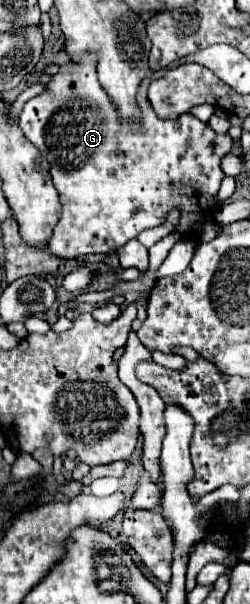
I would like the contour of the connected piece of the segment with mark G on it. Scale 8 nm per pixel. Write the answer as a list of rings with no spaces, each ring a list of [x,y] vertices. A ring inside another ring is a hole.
[[[84,53],[78,61],[70,59],[46,83],[46,89],[40,95],[32,97],[20,113],[20,127],[24,135],[40,149],[46,159],[52,159],[52,179],[62,203],[60,221],[48,239],[50,251],[62,259],[116,251],[130,239],[136,239],[144,229],[166,223],[172,209],[180,209],[180,223],[174,231],[180,233],[182,239],[198,243],[202,227],[206,223],[216,223],[214,213],[218,209],[218,203],[214,197],[218,195],[220,183],[224,179],[220,159],[232,149],[232,137],[228,133],[212,131],[208,123],[202,123],[190,113],[184,113],[176,119],[160,119],[154,113],[146,97],[146,89],[150,81],[162,77],[168,69],[156,71],[150,77],[142,79],[136,93],[140,109],[136,117],[138,127],[132,127],[120,117],[112,99],[98,83],[96,63],[98,59],[94,53]]]

